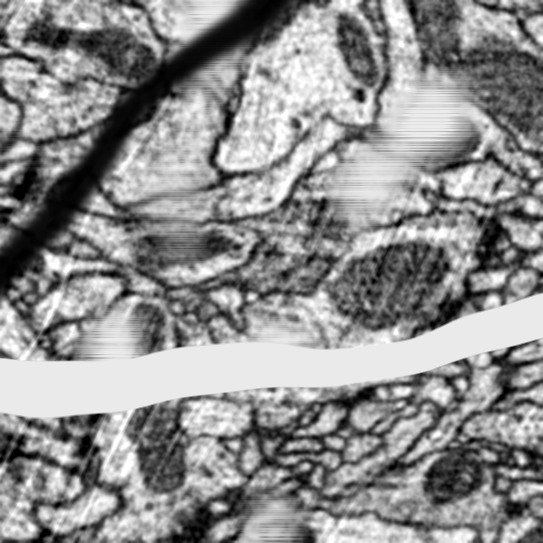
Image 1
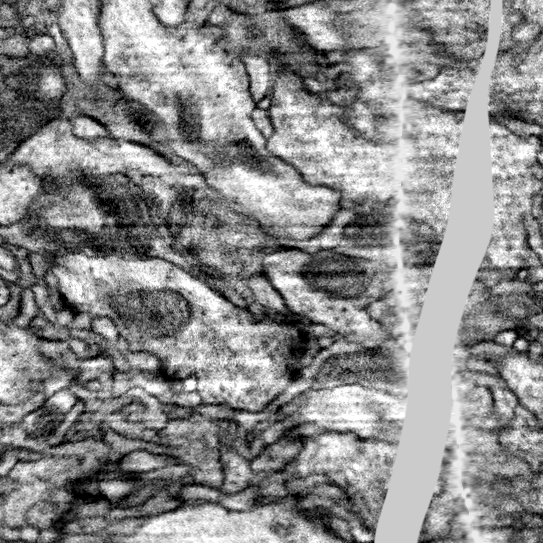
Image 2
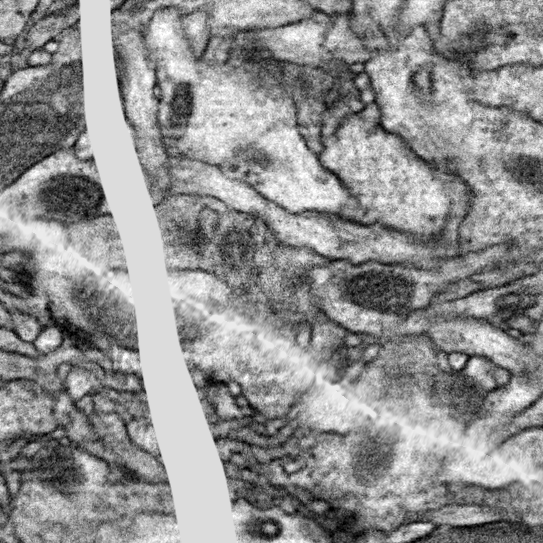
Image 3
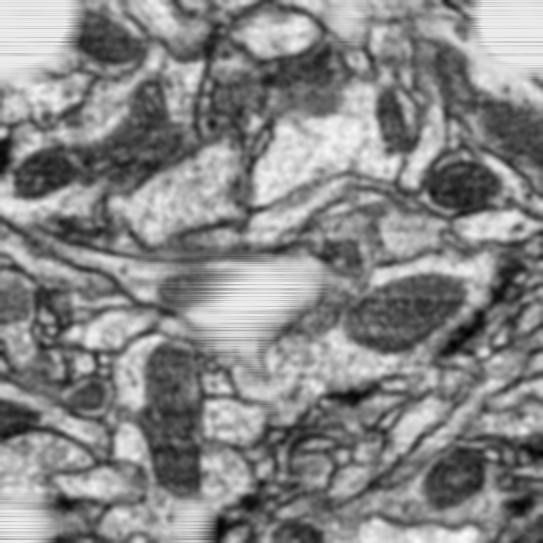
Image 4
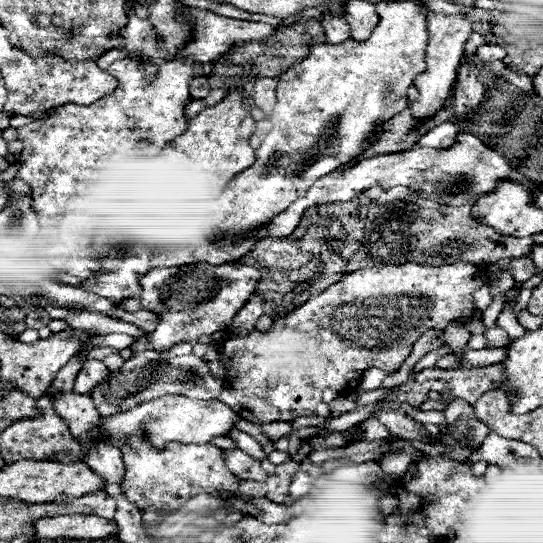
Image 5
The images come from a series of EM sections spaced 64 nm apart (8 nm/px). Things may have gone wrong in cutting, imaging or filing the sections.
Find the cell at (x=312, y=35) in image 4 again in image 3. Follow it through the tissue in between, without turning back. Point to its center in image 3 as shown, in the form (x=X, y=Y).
(x=320, y=41)

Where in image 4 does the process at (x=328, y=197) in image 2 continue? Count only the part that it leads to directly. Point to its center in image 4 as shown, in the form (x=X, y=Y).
(x=371, y=127)

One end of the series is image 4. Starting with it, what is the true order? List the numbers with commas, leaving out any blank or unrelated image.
4, 1, 3, 5, 2

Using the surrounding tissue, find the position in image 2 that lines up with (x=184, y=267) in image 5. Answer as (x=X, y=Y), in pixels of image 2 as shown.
(x=344, y=257)

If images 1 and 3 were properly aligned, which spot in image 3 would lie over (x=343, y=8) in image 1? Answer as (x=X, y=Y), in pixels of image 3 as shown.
(x=185, y=80)

